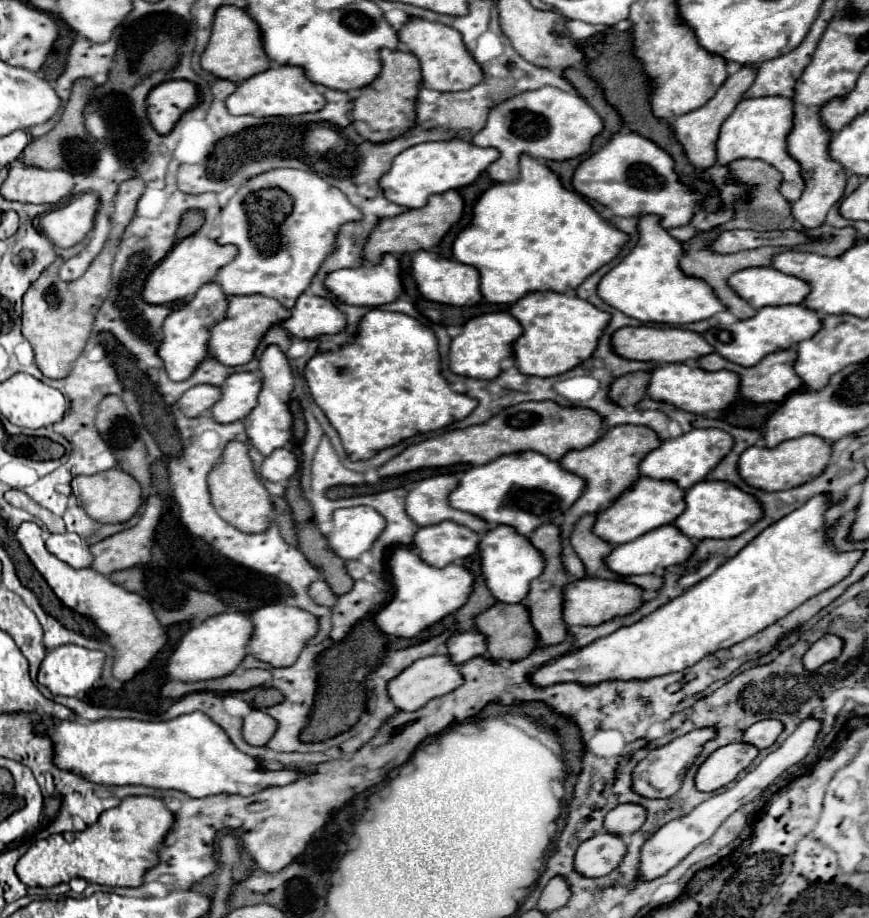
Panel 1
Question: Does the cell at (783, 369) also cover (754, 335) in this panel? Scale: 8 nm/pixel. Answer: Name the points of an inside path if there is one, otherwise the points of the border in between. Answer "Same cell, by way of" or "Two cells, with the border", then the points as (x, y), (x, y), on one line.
Two cells, with the border (715, 352), (732, 363), (748, 368), (756, 366), (768, 353), (794, 347)

